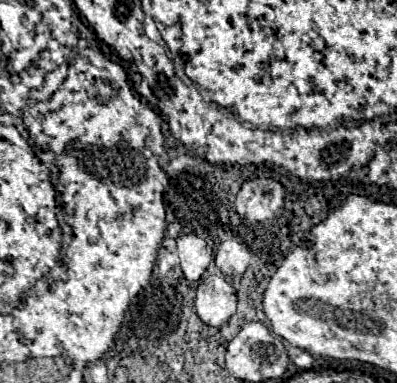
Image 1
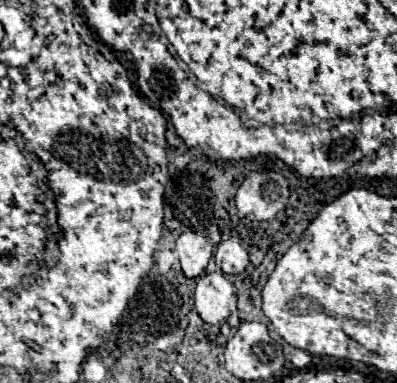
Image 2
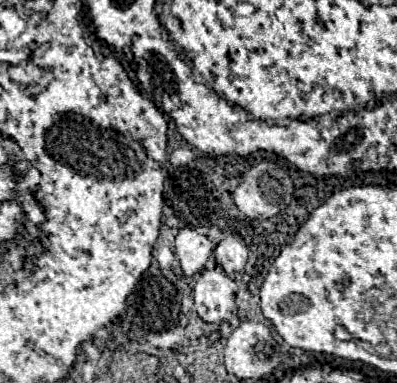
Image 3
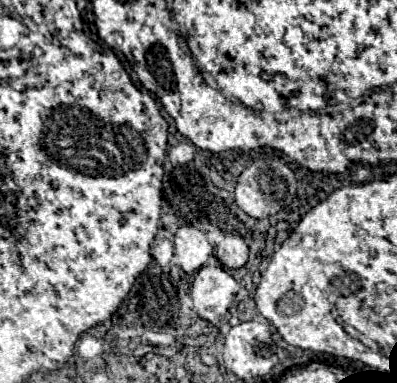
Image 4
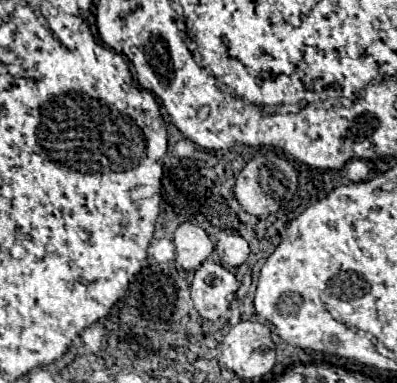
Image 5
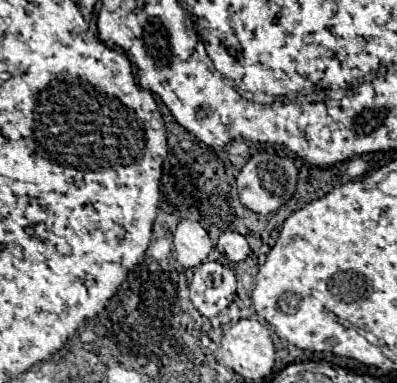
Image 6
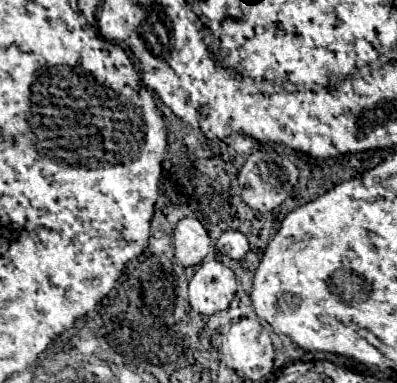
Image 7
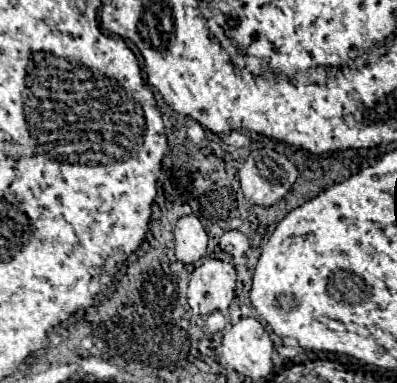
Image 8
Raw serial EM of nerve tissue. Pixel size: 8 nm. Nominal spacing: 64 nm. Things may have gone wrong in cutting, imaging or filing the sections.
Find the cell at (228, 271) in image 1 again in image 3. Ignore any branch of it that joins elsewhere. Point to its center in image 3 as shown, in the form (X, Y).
(232, 253)

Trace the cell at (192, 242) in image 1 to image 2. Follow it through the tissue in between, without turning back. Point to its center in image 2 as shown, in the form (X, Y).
(195, 252)

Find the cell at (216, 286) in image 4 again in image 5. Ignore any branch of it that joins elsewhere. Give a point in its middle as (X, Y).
(214, 288)

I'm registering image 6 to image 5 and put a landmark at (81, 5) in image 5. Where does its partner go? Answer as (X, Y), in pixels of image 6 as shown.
(81, 5)

